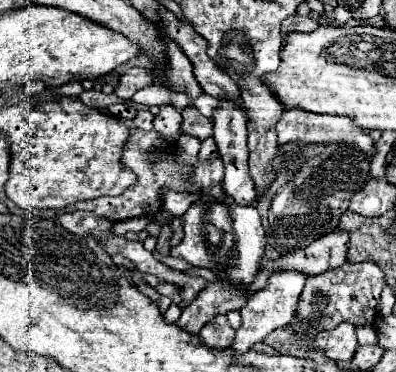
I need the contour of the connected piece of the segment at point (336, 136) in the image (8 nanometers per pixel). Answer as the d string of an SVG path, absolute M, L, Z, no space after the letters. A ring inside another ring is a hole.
M284 109L282 119L276 127L278 143L296 141L308 143L334 143L342 141L346 145L360 147L366 155L374 155L374 141L368 131L356 127L352 119L338 115L314 115L302 109Z

